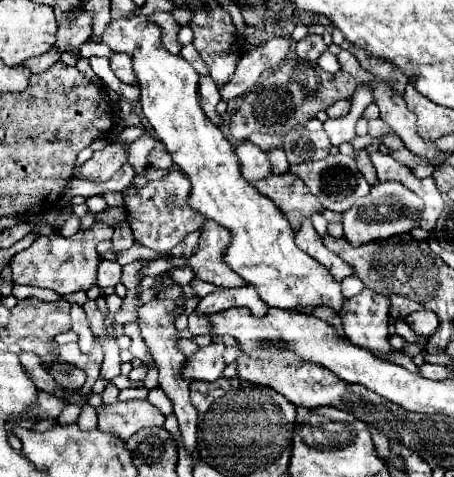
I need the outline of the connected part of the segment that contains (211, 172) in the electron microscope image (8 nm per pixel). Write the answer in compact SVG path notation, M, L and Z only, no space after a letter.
M132 16L108 24L102 42L114 52L132 56L142 112L156 138L164 142L174 164L180 166L190 180L190 206L232 232L232 240L226 248L228 266L252 284L270 306L324 304L338 312L344 302L340 284L322 264L300 252L294 242L294 230L274 200L256 192L256 188L240 176L240 162L232 152L232 144L224 138L222 130L208 120L200 106L200 74L180 54L170 54L162 46L160 36L160 26L148 20L148 16Z

